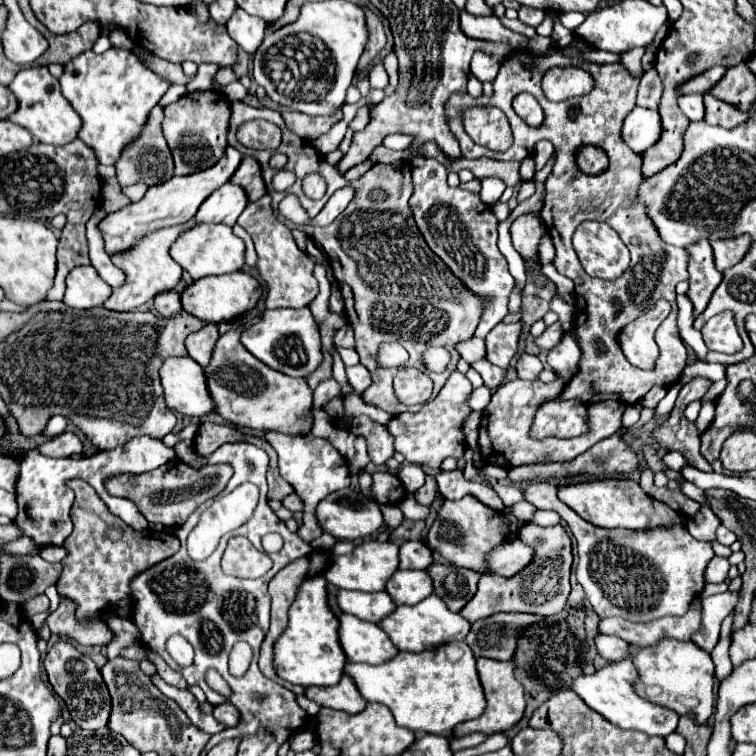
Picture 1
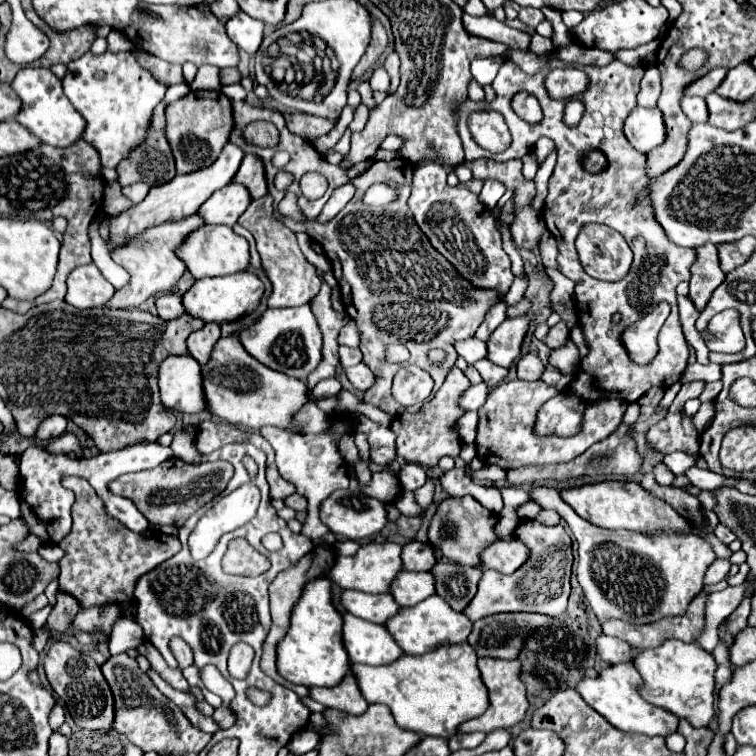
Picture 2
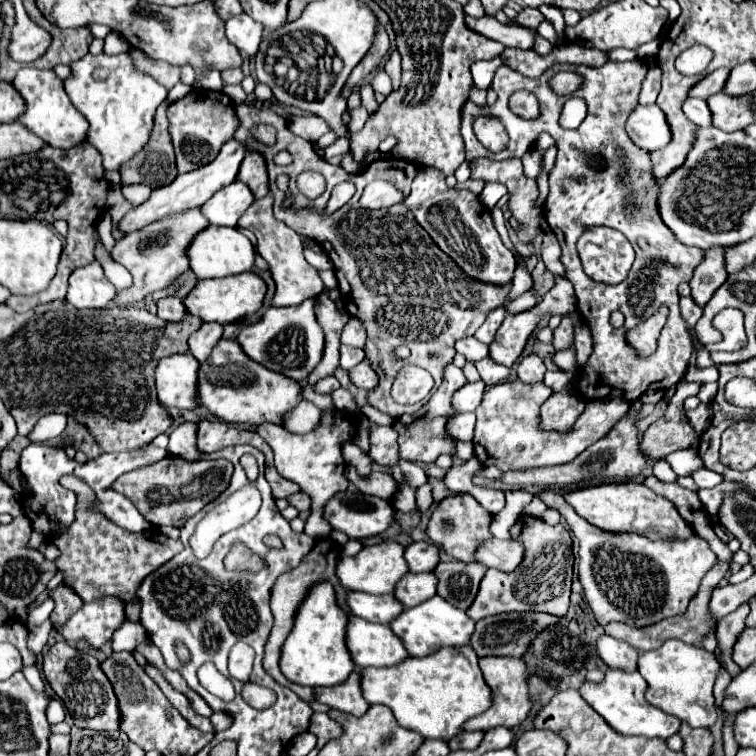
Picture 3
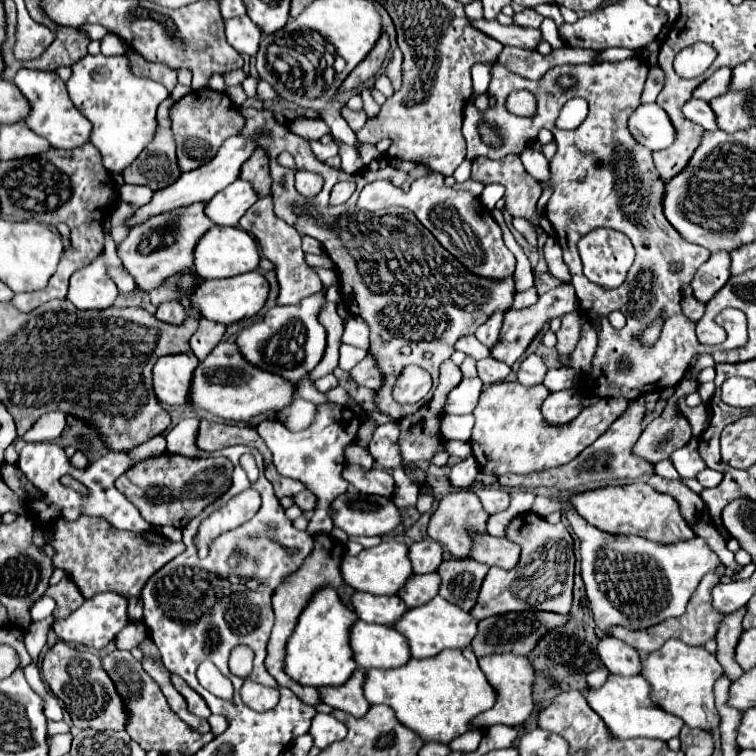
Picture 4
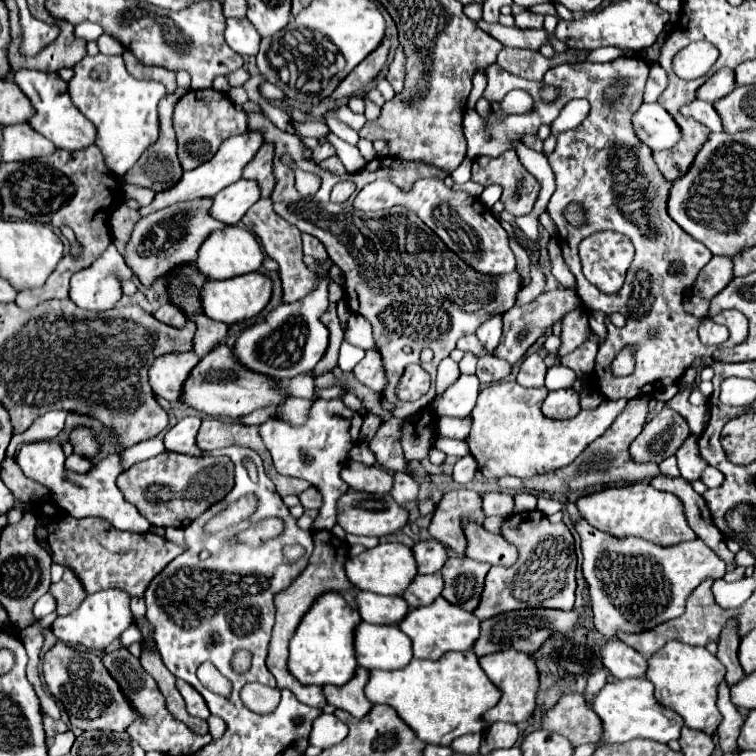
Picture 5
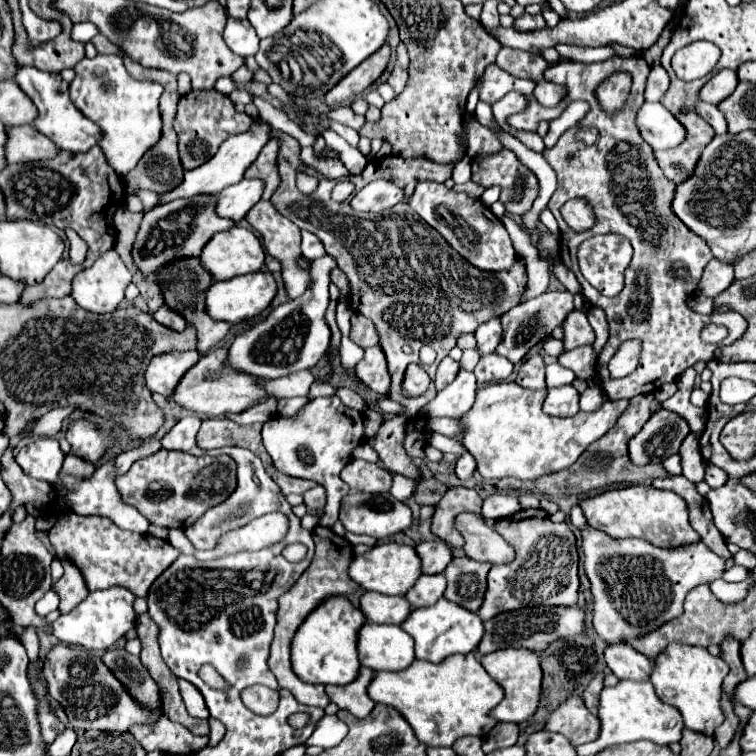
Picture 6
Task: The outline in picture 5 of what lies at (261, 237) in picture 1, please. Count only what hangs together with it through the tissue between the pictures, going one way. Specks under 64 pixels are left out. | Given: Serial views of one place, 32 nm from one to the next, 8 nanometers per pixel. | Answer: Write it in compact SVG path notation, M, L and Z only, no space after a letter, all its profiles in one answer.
M260 198L242 218L242 222L246 224L248 230L252 230L258 238L260 244L266 252L266 256L270 256L272 260L276 260L280 264L280 280L282 280L282 288L284 288L284 302L296 302L300 298L304 298L304 294L308 294L312 290L312 286L316 284L316 276L312 270L308 270L302 262L302 240L300 240L300 230L296 230L296 226L292 226L290 222L286 222L284 218L280 218L274 208L272 208L272 200L264 200Z

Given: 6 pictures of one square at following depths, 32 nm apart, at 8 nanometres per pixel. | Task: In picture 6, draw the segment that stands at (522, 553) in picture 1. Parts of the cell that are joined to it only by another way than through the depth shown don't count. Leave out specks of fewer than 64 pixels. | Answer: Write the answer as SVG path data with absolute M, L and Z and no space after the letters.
M462 512L456 516L454 526L464 538L464 552L468 558L490 564L504 564L514 558L514 550L496 530L486 526L482 514Z

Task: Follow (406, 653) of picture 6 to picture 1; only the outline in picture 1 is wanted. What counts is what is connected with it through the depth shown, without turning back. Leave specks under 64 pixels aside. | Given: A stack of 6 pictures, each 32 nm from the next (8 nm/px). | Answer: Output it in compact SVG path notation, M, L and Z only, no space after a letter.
M352 614L340 616L338 634L350 662L366 662L376 666L392 660L400 652L378 624L364 622Z

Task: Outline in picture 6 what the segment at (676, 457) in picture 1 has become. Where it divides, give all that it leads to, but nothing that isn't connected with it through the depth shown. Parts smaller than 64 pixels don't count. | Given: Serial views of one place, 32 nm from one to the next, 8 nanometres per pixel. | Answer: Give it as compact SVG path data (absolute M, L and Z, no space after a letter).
M690 432L682 442L680 456L682 456L682 474L692 482L702 482L705 477L706 463L700 452L700 434Z

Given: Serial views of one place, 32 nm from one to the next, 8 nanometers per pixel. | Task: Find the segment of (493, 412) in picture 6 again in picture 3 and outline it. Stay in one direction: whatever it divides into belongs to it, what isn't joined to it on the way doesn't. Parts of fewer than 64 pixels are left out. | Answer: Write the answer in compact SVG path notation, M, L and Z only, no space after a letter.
M502 382L486 388L480 406L476 408L474 428L474 454L484 468L496 466L500 472L530 470L542 466L558 466L574 460L590 444L600 440L608 430L628 412L630 404L624 398L602 398L588 402L584 414L576 420L570 432L542 430L540 428L540 404L552 394L548 386Z

